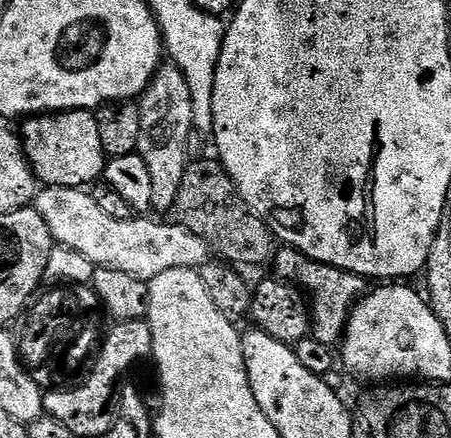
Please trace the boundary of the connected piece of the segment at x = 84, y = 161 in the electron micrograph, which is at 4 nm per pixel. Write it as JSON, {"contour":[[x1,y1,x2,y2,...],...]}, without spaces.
{"contour":[[84,109,62,111,40,119,29,119,19,136,25,147,25,156,35,168,38,178,49,185,62,185,65,191,93,187,105,176,107,150,102,122,93,118,92,112]]}

